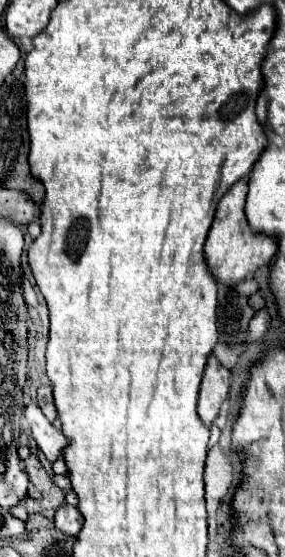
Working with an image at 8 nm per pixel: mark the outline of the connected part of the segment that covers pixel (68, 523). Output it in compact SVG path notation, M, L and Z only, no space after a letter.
M61 505L53 517L55 521L55 527L65 533L65 535L77 535L77 531L81 531L81 513L75 509L75 507L69 507L69 505Z

